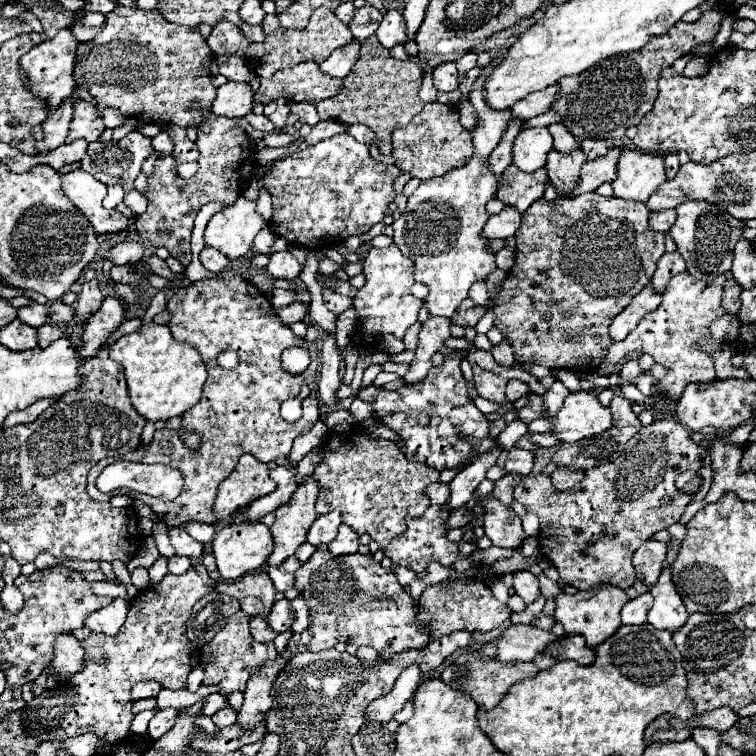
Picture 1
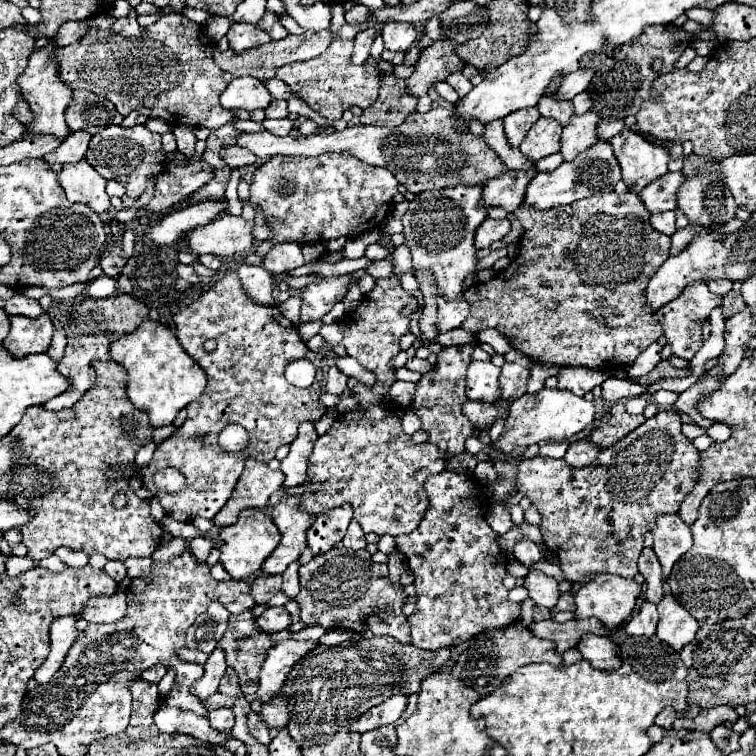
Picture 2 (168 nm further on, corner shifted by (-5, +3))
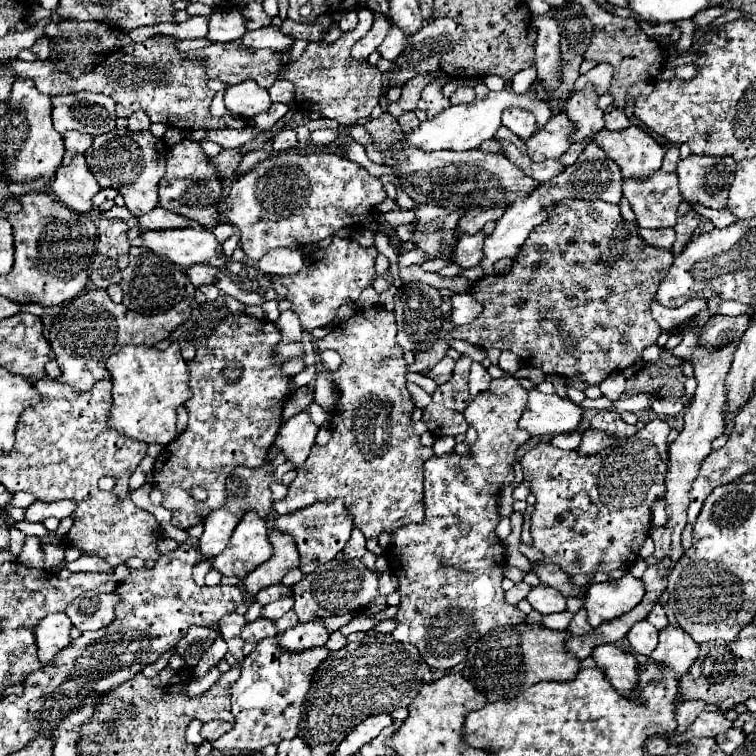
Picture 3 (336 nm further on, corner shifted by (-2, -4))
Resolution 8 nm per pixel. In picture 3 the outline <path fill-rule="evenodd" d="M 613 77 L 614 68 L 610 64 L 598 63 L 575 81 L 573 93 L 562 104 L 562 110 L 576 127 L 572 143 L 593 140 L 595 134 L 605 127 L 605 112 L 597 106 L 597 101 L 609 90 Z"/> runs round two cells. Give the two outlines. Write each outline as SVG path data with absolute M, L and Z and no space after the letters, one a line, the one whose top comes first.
M598 63L587 73L579 75L579 79L575 81L574 91L577 92L584 88L584 85L590 83L595 88L597 94L606 94L611 87L614 77L614 68L610 64Z
M588 83L582 90L573 91L570 98L562 104L562 110L576 127L575 133L572 133L572 143L593 140L595 134L605 127L605 112L597 106L599 98L600 94Z

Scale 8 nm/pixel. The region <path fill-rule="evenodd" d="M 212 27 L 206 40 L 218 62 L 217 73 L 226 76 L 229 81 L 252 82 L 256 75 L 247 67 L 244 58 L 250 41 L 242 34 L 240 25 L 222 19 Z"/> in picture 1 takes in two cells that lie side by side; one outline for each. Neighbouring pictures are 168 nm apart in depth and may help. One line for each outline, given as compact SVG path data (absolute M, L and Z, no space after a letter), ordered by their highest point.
M222 19L212 27L211 35L206 40L215 58L244 55L245 49L250 45L250 41L242 34L240 25Z
M244 55L220 56L216 60L218 62L217 73L226 76L229 81L250 83L256 77L247 67Z

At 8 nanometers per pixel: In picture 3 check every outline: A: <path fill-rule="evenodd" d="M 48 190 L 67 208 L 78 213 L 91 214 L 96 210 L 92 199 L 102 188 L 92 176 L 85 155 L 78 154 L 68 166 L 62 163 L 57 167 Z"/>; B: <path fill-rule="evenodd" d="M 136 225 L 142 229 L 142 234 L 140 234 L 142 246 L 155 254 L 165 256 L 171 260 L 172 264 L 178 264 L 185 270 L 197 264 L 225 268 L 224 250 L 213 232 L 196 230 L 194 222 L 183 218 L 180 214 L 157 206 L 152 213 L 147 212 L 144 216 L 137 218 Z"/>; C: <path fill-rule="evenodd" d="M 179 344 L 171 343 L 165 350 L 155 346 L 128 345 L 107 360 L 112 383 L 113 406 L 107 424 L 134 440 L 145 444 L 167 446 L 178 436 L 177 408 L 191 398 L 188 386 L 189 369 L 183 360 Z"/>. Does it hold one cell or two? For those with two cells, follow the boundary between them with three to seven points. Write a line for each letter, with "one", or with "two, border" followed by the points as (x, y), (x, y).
A: one
B: two, border (193, 227), (186, 225), (151, 228), (142, 231)
C: one

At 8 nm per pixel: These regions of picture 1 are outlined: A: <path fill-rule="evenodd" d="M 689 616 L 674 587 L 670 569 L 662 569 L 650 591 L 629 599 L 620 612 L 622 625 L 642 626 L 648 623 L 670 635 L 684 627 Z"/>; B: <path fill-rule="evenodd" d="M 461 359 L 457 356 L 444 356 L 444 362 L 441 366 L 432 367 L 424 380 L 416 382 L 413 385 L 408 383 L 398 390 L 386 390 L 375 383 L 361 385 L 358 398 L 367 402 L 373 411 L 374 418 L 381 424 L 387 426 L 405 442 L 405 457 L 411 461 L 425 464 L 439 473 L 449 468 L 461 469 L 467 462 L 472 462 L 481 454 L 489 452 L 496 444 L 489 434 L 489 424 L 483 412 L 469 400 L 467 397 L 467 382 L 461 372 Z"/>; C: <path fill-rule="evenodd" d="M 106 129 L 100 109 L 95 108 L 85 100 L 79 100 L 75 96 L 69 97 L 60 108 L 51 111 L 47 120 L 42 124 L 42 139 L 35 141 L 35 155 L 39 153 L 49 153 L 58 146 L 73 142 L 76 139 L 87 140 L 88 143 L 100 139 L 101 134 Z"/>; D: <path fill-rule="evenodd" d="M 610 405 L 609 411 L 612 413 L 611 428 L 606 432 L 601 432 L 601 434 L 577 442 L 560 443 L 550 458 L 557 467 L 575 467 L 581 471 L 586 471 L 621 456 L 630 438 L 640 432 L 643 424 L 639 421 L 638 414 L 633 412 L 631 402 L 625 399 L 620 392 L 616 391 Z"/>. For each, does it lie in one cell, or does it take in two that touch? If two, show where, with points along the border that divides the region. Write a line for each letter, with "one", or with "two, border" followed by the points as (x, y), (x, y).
A: two, border (650, 591), (649, 593), (653, 600), (647, 613), (648, 622)
B: one
C: two, border (76, 98), (73, 101), (73, 112), (69, 120), (66, 142)
D: one

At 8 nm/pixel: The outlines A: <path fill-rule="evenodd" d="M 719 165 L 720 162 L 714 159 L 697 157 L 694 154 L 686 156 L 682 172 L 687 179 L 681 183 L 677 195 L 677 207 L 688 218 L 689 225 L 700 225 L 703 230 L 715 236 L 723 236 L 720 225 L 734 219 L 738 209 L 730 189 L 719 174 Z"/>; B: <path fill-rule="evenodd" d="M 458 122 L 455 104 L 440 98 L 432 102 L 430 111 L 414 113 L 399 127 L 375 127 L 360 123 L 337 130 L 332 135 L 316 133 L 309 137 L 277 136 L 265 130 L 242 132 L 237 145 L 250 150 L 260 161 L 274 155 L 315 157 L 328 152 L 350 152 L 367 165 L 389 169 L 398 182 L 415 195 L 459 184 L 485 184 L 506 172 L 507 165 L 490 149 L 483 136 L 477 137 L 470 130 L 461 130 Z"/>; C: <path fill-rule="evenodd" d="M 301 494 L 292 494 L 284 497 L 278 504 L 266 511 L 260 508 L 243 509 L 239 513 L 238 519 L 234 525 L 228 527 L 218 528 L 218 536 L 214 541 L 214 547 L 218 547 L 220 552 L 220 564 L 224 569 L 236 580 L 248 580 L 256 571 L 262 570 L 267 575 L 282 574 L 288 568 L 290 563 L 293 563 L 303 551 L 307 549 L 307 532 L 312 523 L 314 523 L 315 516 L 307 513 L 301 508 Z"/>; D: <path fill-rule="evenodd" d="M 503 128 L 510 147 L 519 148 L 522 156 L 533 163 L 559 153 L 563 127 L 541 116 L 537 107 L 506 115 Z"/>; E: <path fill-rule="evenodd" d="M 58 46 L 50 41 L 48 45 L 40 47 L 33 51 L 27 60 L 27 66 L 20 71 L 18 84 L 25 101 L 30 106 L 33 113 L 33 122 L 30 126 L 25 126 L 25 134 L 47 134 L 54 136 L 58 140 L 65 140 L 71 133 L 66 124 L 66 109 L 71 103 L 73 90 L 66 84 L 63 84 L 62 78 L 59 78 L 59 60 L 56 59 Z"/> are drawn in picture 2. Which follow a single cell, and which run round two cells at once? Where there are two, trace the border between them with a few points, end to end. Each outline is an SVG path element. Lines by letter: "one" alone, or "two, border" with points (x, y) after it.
A: one
B: one
C: two, border (269, 512), (273, 523), (280, 533), (280, 540), (263, 561), (261, 569)
D: two, border (541, 116), (525, 132), (519, 147)
E: one

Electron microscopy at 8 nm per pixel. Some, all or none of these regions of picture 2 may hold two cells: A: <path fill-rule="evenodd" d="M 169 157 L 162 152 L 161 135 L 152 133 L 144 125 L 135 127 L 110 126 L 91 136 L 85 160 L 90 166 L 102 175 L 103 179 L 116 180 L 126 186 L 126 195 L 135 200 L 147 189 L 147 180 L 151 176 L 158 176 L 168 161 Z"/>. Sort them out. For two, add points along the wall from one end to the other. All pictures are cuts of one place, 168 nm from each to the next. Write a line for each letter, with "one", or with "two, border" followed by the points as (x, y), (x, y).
A: one

